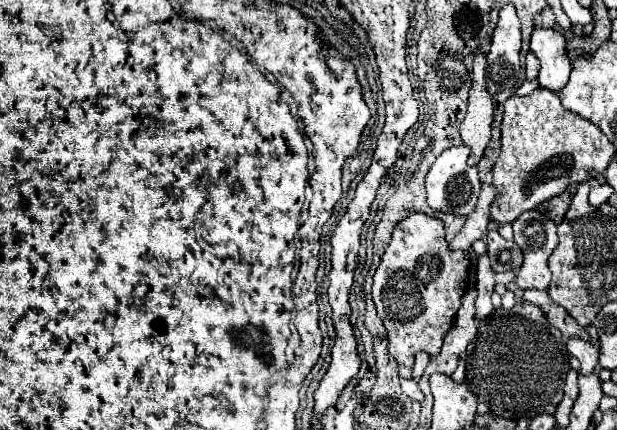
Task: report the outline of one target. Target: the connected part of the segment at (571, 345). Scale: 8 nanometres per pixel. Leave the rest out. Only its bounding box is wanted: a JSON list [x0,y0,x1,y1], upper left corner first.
[566,338,598,374]

